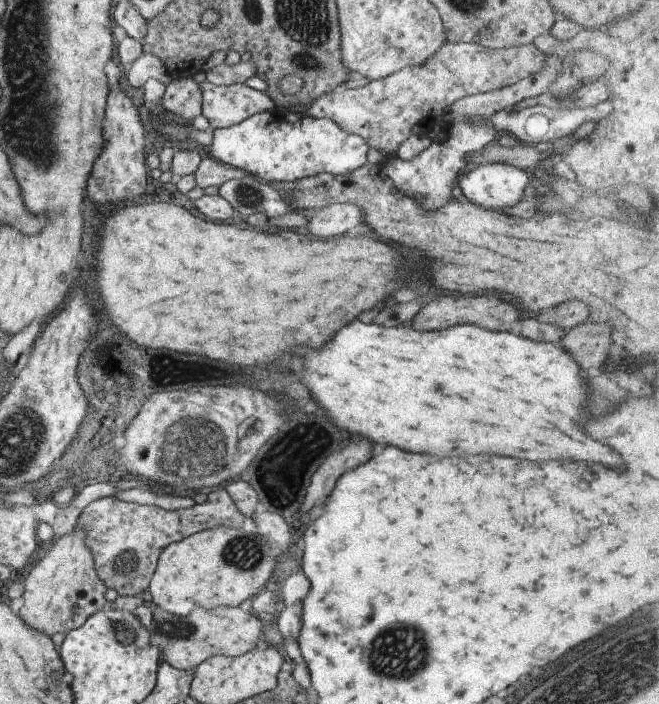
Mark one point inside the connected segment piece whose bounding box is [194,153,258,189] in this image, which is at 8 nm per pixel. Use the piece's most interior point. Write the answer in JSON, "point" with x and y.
{"point":[210,172]}

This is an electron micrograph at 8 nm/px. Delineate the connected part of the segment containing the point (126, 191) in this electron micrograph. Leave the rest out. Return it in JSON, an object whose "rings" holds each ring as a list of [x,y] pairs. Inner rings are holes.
{"rings":[[[109,86],[105,116],[101,124],[103,150],[93,162],[93,170],[87,178],[87,196],[95,204],[115,204],[133,200],[143,194],[149,184],[149,168],[143,156],[145,132],[138,118],[138,112],[131,100],[119,90],[119,86]]]}

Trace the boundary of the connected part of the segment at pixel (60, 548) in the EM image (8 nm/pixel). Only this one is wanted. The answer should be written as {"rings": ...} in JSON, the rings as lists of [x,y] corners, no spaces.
{"rings":[[[75,522],[69,533],[51,543],[52,546],[49,550],[44,547],[40,548],[41,559],[31,561],[33,566],[29,566],[23,572],[23,593],[21,607],[18,611],[19,618],[27,624],[27,628],[45,632],[49,637],[53,636],[55,632],[67,633],[69,630],[79,628],[91,614],[107,607],[104,597],[107,588],[96,575],[91,553],[84,545],[84,529],[77,527]]]}

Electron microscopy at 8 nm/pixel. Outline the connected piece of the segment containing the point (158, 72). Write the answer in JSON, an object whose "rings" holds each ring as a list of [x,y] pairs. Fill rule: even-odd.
{"rings":[[[142,53],[125,69],[127,72],[125,76],[134,88],[141,87],[149,78],[155,78],[155,80],[166,86],[172,80],[161,60],[150,53]]]}

